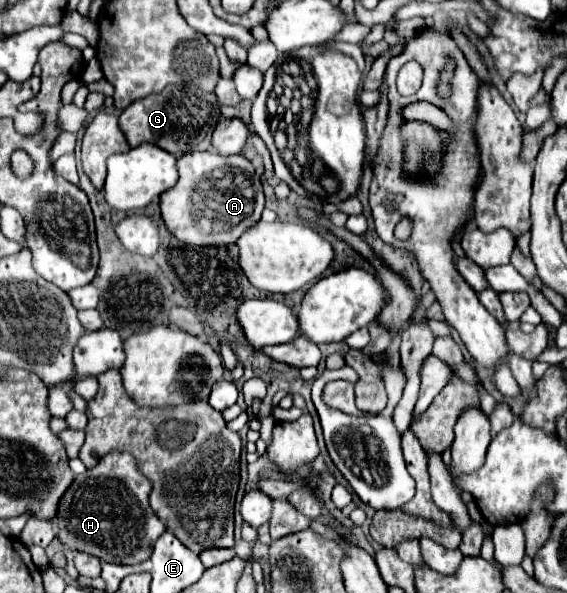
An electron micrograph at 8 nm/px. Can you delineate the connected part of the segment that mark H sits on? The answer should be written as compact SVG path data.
M109 453L93 469L77 475L63 495L57 513L59 539L69 549L85 551L107 563L141 563L151 557L153 543L165 525L149 505L149 479L137 469L129 453Z

